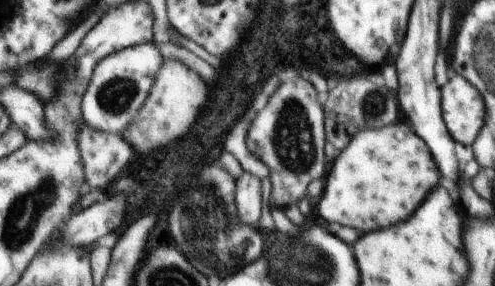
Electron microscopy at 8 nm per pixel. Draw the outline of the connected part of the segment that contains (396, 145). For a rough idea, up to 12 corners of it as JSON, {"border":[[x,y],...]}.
{"border":[[362,127],[315,208],[361,235],[439,185],[411,127]]}

